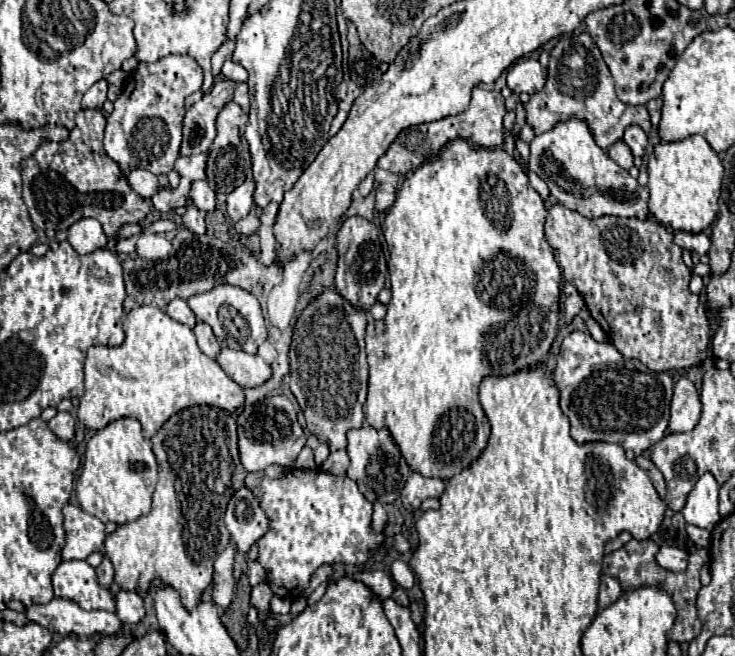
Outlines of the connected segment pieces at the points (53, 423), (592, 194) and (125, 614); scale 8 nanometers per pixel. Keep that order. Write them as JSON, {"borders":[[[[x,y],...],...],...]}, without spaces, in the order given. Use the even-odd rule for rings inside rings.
{"borders":[[[[58,412],[50,422],[48,428],[62,440],[72,440],[74,438],[74,416],[70,412]]],[[[568,120],[558,122],[550,132],[540,134],[530,144],[530,172],[536,172],[550,188],[550,194],[562,206],[576,210],[586,218],[598,218],[604,214],[648,218],[648,190],[622,170],[608,154],[594,142],[586,122]]],[[[120,590],[120,592],[114,594],[114,602],[116,602],[116,616],[124,624],[136,624],[146,614],[144,600],[136,592],[124,592],[124,590]]]]}

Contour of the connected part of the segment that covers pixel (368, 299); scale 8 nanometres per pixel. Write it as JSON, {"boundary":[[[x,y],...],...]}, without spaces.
{"boundary":[[[360,216],[346,218],[338,232],[336,248],[338,248],[336,290],[344,300],[348,300],[354,306],[354,310],[368,312],[378,302],[378,292],[384,288],[388,276],[382,244],[378,238],[378,228]]]}

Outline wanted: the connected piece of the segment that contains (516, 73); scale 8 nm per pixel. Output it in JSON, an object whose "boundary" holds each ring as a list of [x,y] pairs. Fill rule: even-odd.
{"boundary":[[[522,58],[508,68],[508,88],[514,94],[534,94],[544,88],[546,70],[536,58]]]}

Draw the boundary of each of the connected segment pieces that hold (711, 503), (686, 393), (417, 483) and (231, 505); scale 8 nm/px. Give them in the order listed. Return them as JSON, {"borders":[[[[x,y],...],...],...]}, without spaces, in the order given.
{"borders":[[[[706,472],[692,488],[692,492],[688,494],[688,500],[682,508],[682,516],[686,520],[686,524],[694,524],[698,528],[706,528],[712,530],[718,520],[718,482],[716,478]]],[[[680,378],[674,384],[674,398],[670,408],[668,432],[690,432],[700,418],[700,394],[688,378]]],[[[412,472],[410,478],[406,480],[400,500],[406,510],[418,510],[422,500],[440,498],[444,488],[446,488],[446,484],[440,478],[424,478],[424,476]]],[[[246,486],[232,494],[226,506],[224,524],[240,552],[248,552],[250,546],[258,542],[268,530],[268,518]]]]}

